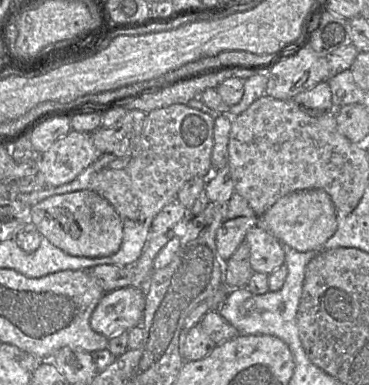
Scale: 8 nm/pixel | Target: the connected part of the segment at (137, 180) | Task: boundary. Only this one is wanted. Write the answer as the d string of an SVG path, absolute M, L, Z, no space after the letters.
M173 104L146 114L138 148L129 164L119 170L104 168L89 185L105 198L120 217L152 223L159 211L177 198L182 186L193 177L208 179L213 173L211 155L214 145L214 119L185 104Z

